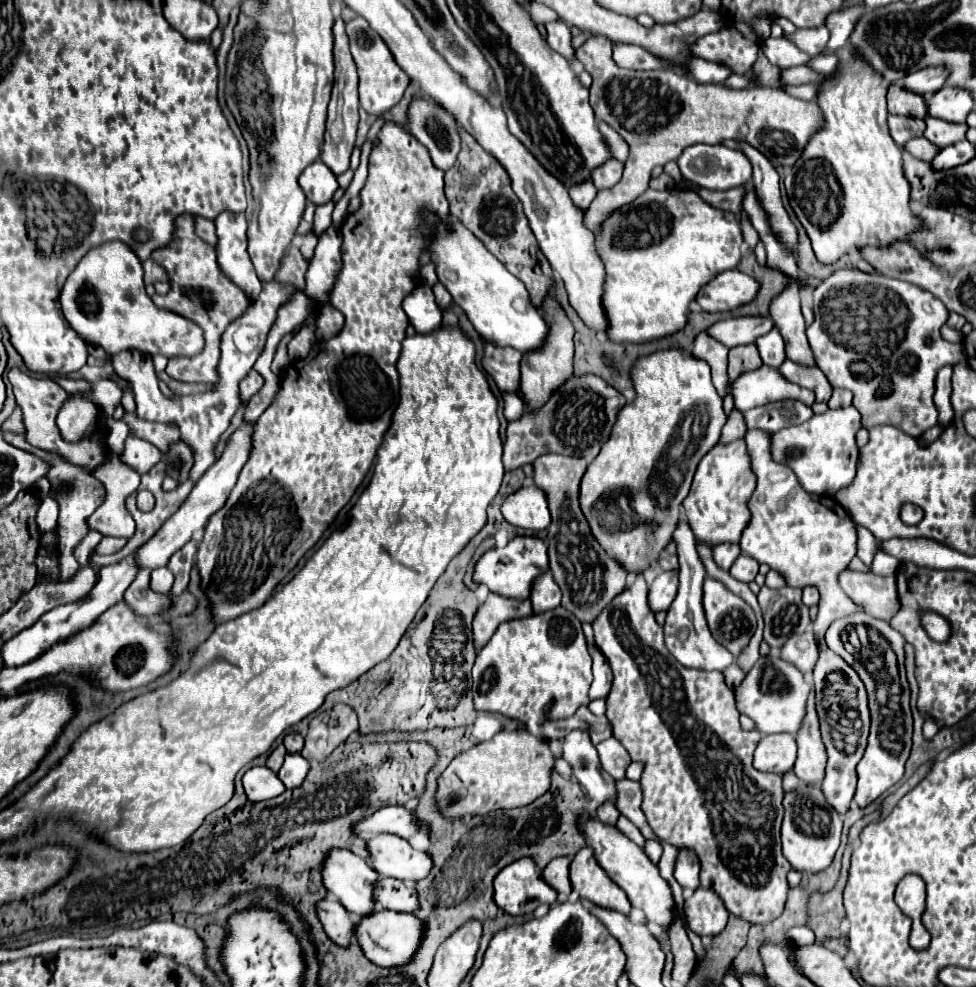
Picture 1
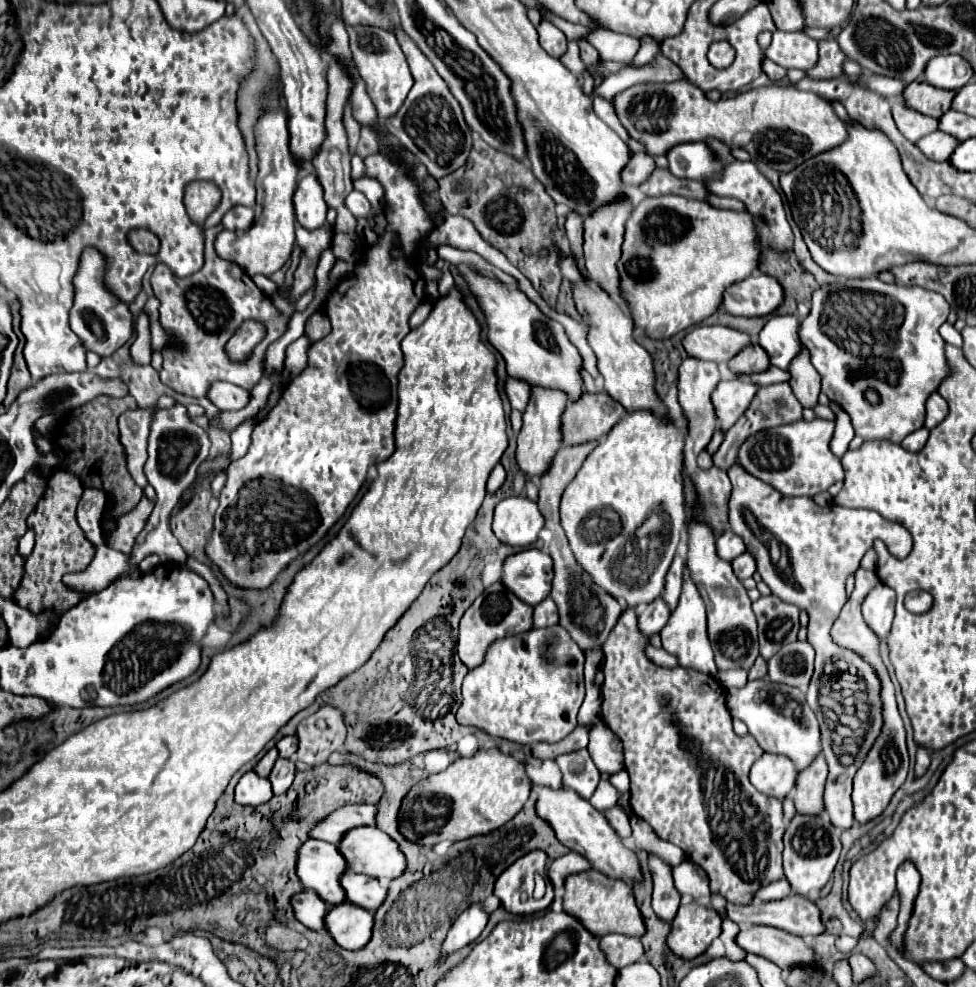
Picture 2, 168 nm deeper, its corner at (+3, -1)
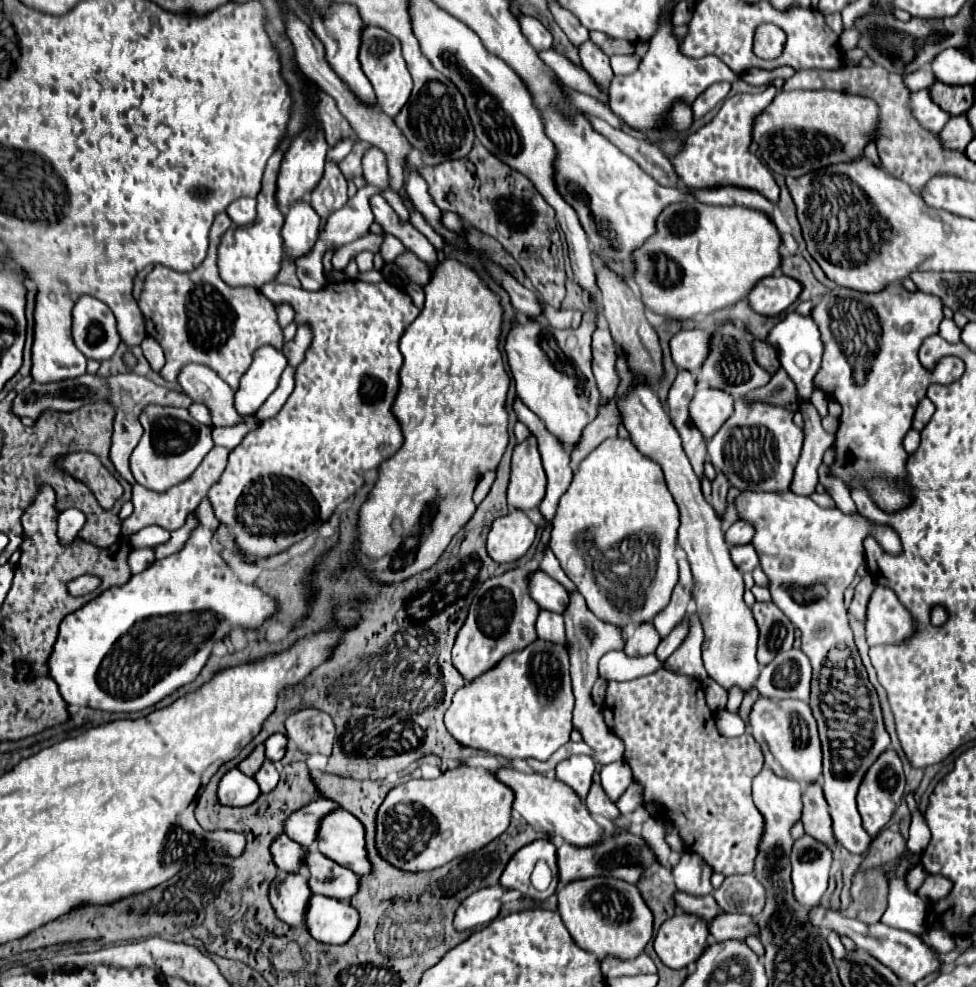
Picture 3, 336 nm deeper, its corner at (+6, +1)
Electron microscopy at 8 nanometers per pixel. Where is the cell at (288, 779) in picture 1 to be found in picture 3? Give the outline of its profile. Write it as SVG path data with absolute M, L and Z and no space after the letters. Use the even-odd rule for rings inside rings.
M266 760L266 762L262 764L262 768L260 768L260 770L256 772L256 776L254 776L254 780L258 782L258 786L260 786L262 792L270 792L270 790L278 784L278 778L280 778L280 774L278 774L276 766L274 766L270 760Z

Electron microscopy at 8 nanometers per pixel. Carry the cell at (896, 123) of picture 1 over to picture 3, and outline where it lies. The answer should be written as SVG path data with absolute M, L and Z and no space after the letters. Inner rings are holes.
M926 90L910 92L910 110L914 110L914 118L918 118L918 122L922 122L922 128L934 130L934 132L940 132L950 118L946 112L942 112L930 100Z

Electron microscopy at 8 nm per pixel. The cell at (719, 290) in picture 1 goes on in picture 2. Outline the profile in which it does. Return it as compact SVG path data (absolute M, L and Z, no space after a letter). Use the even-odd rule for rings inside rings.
M759 274L733 284L725 292L723 306L735 316L767 316L781 306L783 298L783 286L773 276Z

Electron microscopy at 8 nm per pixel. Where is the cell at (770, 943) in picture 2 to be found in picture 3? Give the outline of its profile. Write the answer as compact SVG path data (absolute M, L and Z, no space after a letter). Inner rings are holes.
M722 912L710 924L710 936L712 934L714 934L714 942L746 940L748 936L760 936L760 926L748 914L726 914L726 912Z

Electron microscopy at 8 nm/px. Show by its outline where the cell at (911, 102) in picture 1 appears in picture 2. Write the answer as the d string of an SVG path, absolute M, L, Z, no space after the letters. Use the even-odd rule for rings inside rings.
M917 82L909 84L903 92L905 102L911 108L917 108L917 112L933 118L941 118L951 108L955 94L957 92L953 90L941 90L931 84L917 84Z

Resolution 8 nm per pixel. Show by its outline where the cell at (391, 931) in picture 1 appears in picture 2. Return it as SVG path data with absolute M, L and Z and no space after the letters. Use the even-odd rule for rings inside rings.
M345 900L327 910L325 928L341 948L359 950L369 942L373 912L365 912L365 908L357 908L357 904Z

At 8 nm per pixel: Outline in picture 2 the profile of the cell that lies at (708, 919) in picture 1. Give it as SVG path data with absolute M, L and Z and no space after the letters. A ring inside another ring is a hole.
M693 902L679 908L671 922L671 932L665 944L675 956L693 960L701 956L719 934L721 916L713 908L705 908Z

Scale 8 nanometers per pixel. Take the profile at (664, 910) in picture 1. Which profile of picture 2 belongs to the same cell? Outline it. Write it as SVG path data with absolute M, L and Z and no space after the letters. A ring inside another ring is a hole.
M533 784L531 790L537 794L537 802L535 802L537 816L543 818L553 828L557 840L563 846L585 856L595 870L599 870L607 876L623 878L623 880L625 878L641 880L641 868L639 868L635 852L629 850L627 846L623 846L621 838L617 836L617 832L613 832L613 828L605 820L603 812L595 810L587 800L577 796L577 792L573 792L573 790L565 790L565 788L553 790L547 786L537 786L537 784Z

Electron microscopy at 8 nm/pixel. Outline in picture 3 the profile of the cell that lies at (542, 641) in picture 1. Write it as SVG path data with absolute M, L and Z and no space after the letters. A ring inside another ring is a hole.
M536 638L526 650L508 654L494 670L464 684L454 694L444 722L448 732L464 746L486 750L508 760L546 760L570 740L572 710L574 692L566 646Z

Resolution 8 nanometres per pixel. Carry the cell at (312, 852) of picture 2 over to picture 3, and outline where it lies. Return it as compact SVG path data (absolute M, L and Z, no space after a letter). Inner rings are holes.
M280 834L272 846L270 846L270 852L272 852L272 858L276 862L276 866L282 870L282 872L288 872L288 874L294 874L302 868L302 858L304 858L304 850L302 846L298 846L298 842L290 840L286 834Z

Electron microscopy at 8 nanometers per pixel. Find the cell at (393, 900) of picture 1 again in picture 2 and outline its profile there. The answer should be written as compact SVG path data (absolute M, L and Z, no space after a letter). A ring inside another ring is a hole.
M345 872L339 878L339 884L345 890L345 898L365 910L373 910L373 908L377 908L377 904L381 904L381 900L385 900L387 888L383 888L379 884L379 880L375 880L371 876Z

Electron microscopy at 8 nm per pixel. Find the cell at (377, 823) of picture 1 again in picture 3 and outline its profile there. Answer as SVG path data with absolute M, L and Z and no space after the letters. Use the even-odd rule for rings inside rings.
M322 798L318 802L310 802L286 820L284 834L288 834L294 842L298 842L306 850L306 848L314 846L314 842L318 838L318 822L322 822L322 818L326 814L330 814L338 808L340 808L338 802L330 802L326 798Z

